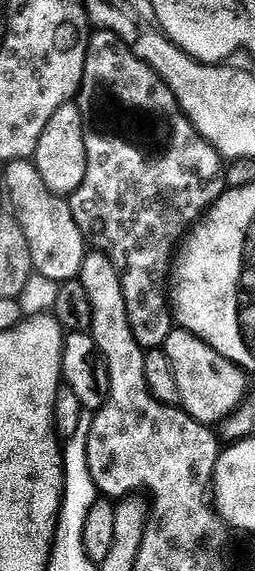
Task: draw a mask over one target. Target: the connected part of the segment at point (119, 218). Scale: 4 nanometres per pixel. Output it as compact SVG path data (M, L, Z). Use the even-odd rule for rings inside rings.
M97 29L90 34L79 95L82 100L85 98L86 108L89 106L95 114L101 115L101 123L90 122L86 126L85 147L105 147L105 191L99 191L99 195L87 195L79 188L73 192L67 207L90 236L98 235L109 242L112 266L121 272L121 288L135 341L142 349L161 349L175 330L171 299L167 294L171 264L187 232L222 194L220 182L211 185L211 181L218 181L220 171L215 168L215 163L207 169L199 157L195 161L189 147L207 146L203 145L205 138L193 128L192 121L185 115L175 93L162 81L161 75L131 51L114 31Z

